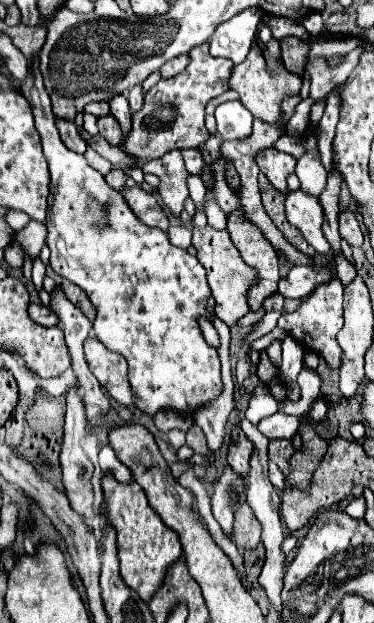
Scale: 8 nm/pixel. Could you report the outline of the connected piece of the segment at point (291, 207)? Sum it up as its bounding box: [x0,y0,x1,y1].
[285,189,331,255]

